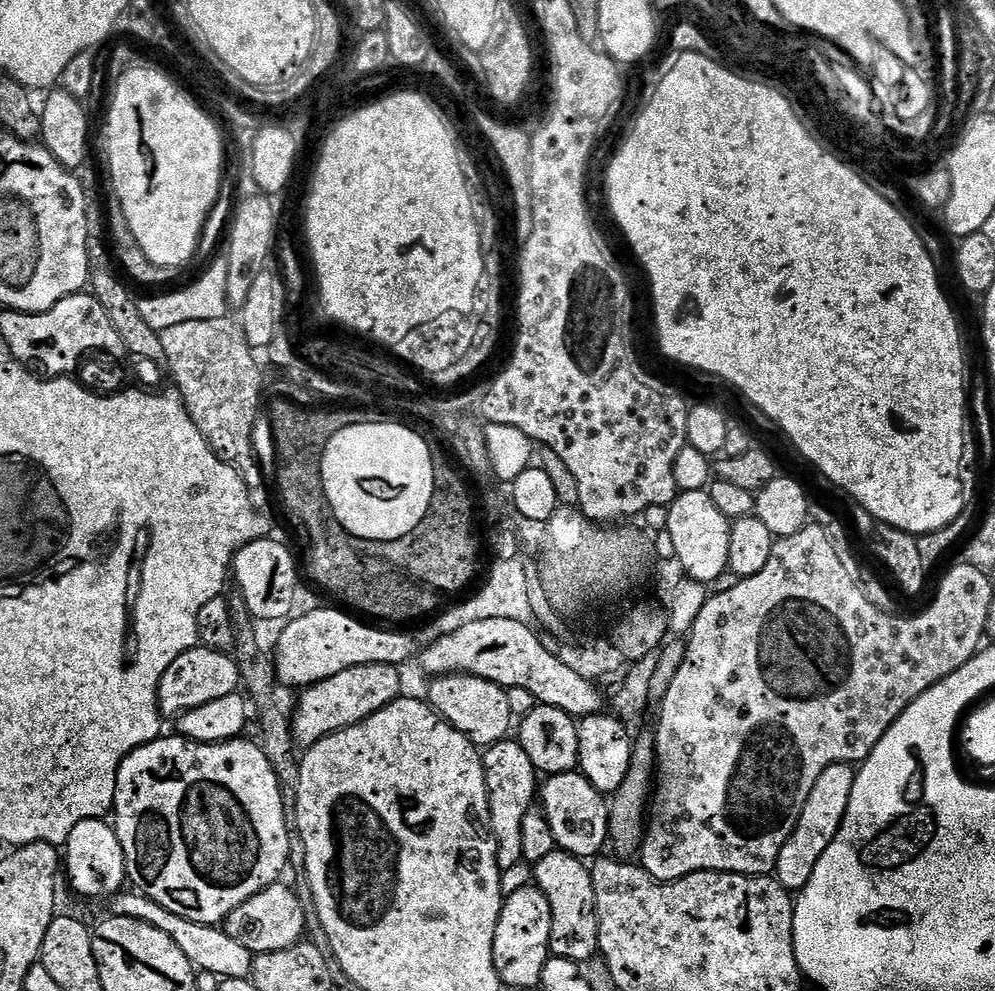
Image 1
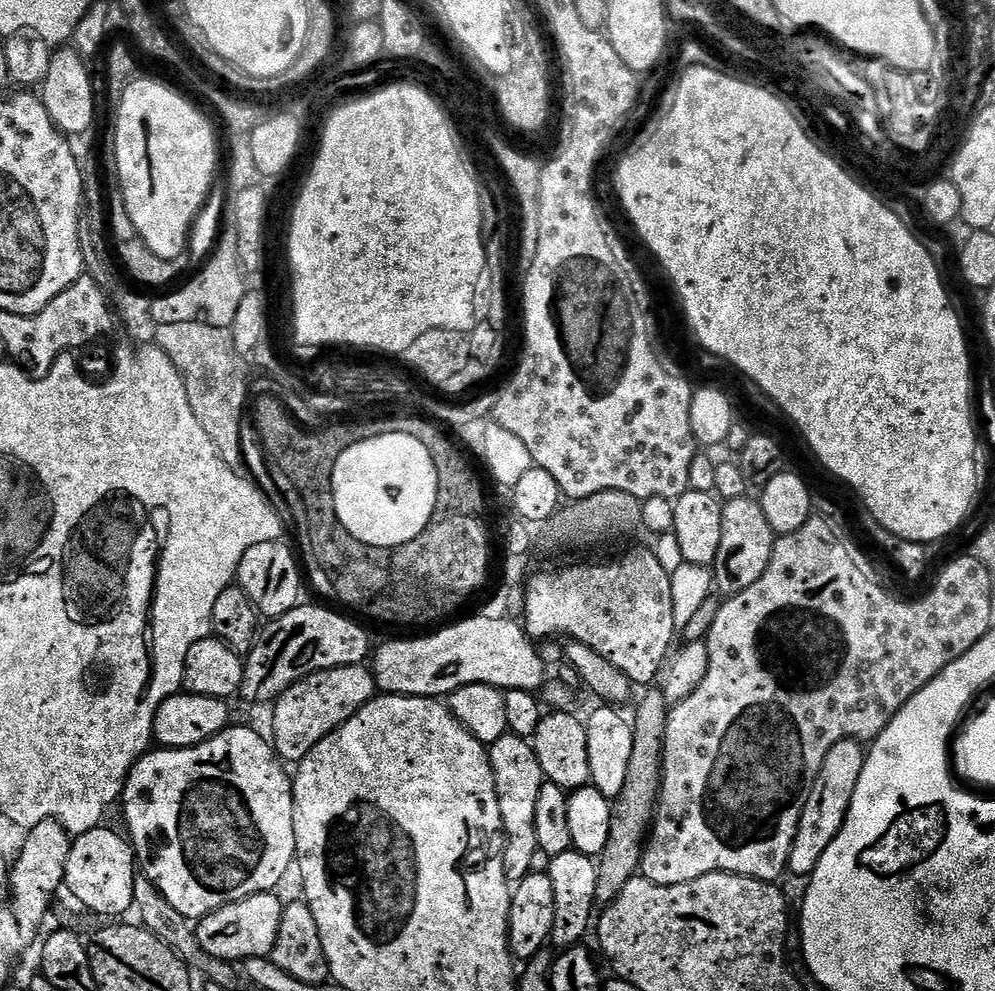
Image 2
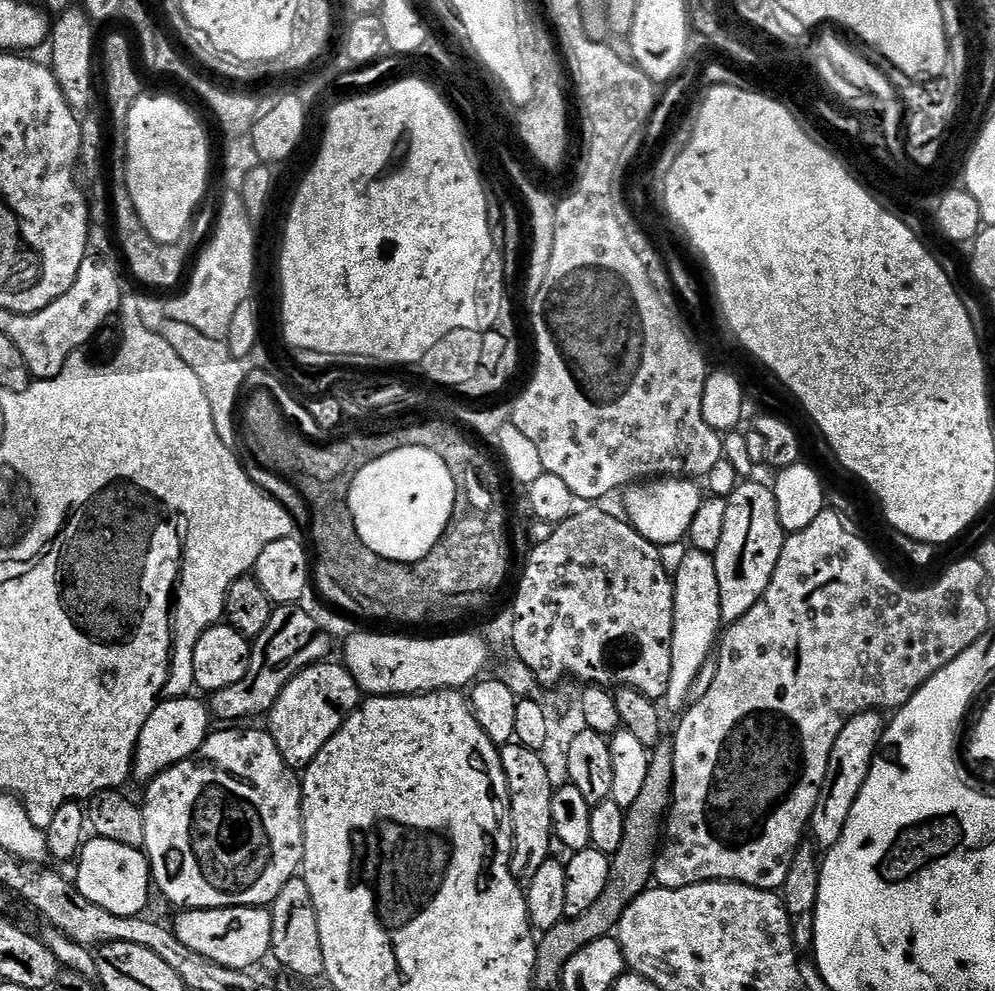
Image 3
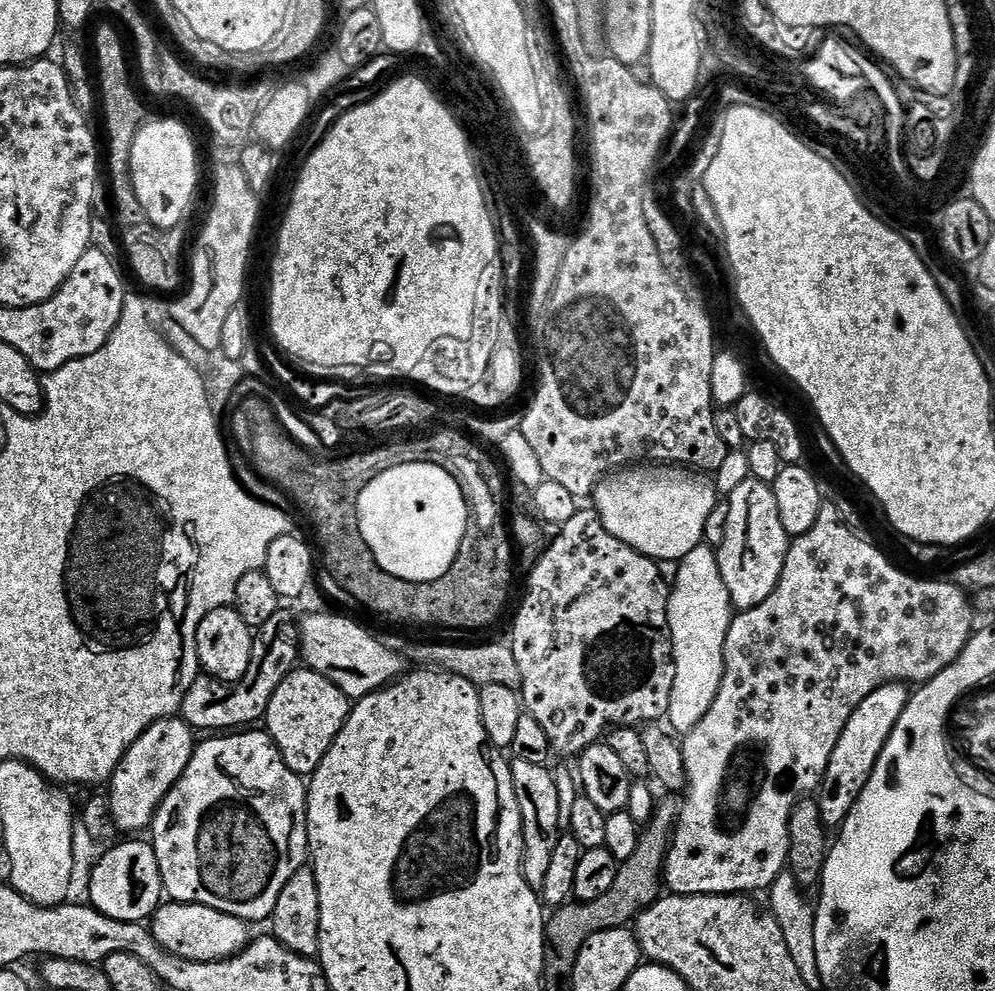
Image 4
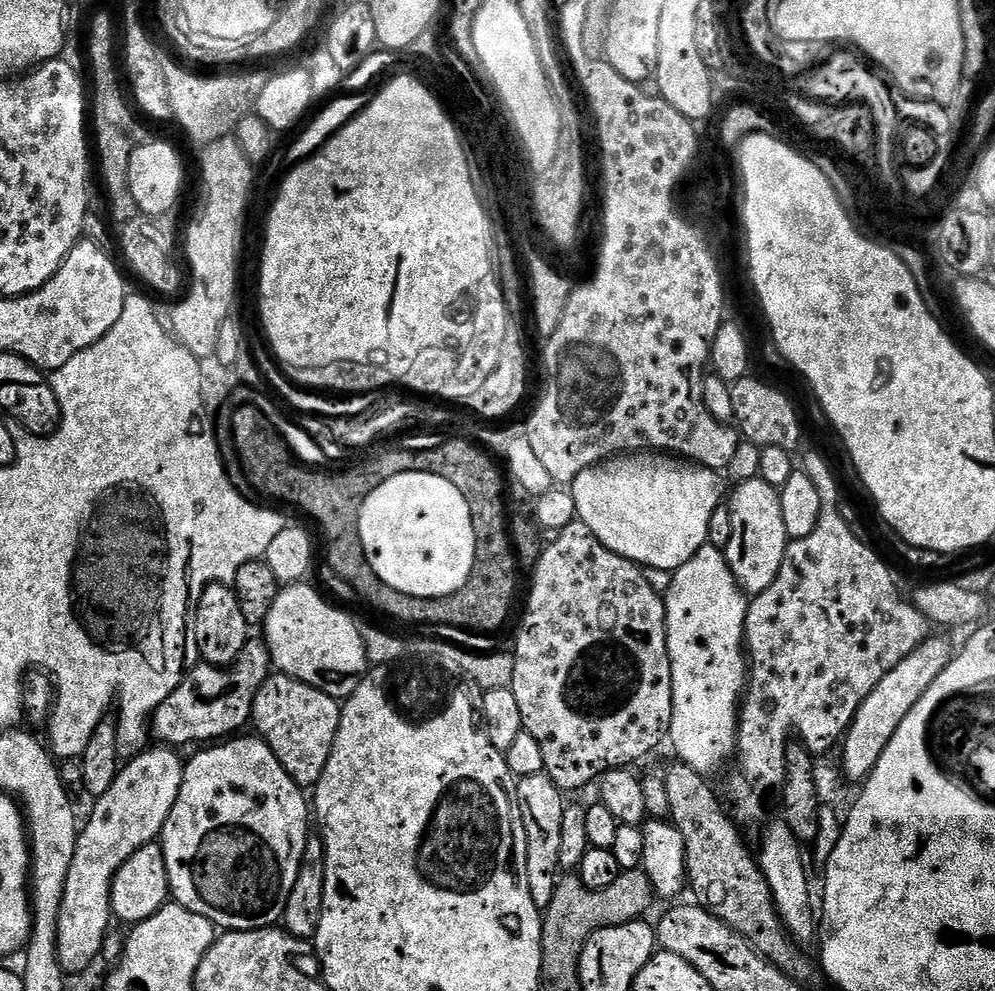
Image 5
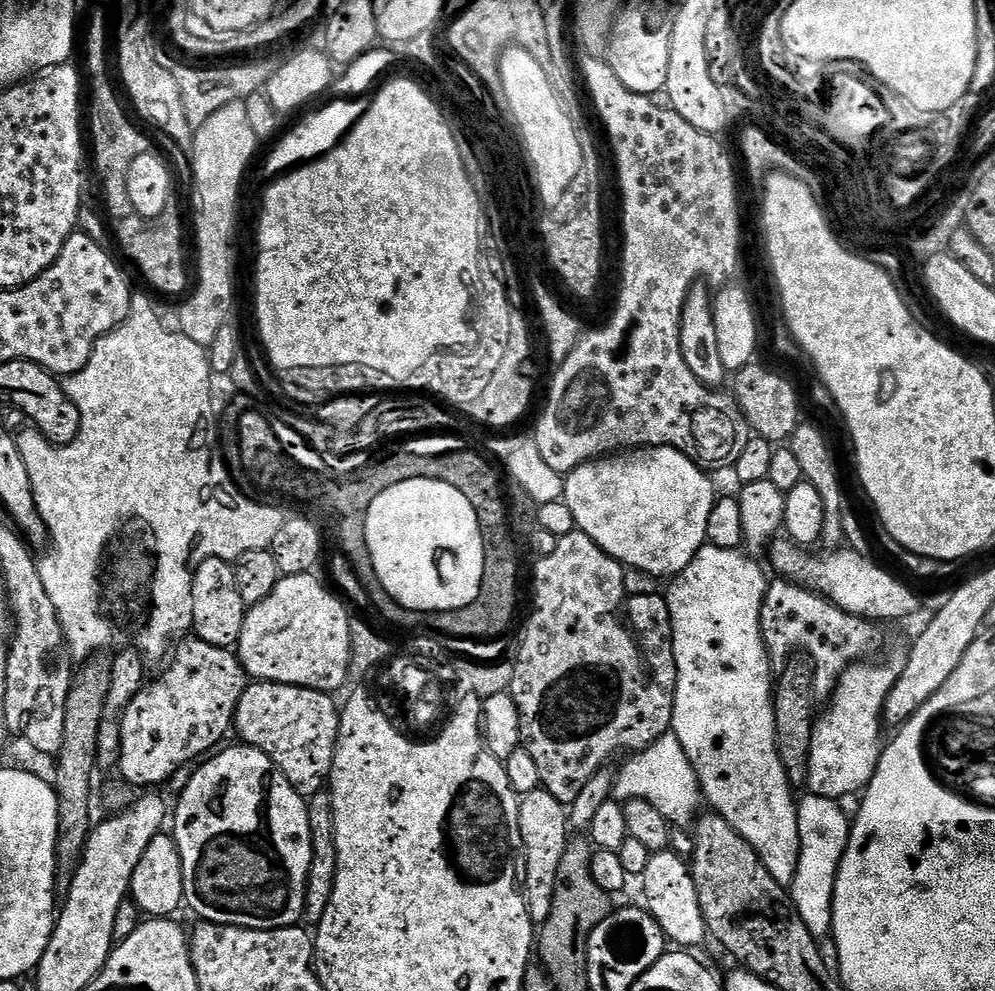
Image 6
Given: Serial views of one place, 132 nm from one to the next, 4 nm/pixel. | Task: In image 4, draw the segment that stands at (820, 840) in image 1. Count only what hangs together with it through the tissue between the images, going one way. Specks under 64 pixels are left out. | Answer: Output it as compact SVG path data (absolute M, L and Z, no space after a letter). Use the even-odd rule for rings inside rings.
M887 684L874 690L874 694L870 694L870 698L865 698L862 706L858 706L858 710L850 714L850 722L846 722L846 730L842 730L842 738L838 738L834 754L830 754L824 781L820 783L818 795L815 797L829 829L839 829L850 810L854 810L866 782L870 782L870 774L874 774L874 766L890 734L894 734L894 726L898 726L898 718L902 718L902 710L906 710L909 699L909 685Z

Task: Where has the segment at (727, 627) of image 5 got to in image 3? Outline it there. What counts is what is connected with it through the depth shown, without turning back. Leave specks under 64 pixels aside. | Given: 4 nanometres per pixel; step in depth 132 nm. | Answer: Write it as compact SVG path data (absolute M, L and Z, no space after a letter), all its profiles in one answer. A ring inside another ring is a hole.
M688 550L688 553L681 558L680 565L674 568L674 587L676 593L674 594L672 665L670 686L666 690L663 703L668 704L670 711L679 713L689 703L688 695L691 694L692 687L695 686L696 679L699 678L700 671L708 660L708 655L711 652L713 655L722 632L715 559L709 553Z

